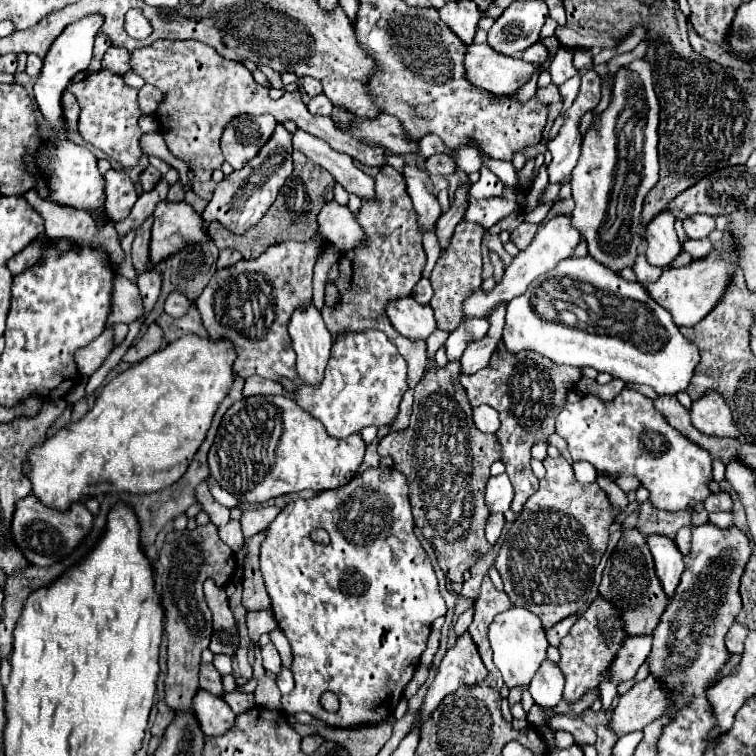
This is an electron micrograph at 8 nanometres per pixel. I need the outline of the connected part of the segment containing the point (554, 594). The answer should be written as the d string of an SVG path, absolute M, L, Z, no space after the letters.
M562 455L556 459L546 457L542 463L546 475L504 535L496 569L512 605L532 611L540 617L542 627L550 629L564 617L578 615L594 601L594 571L608 547L608 529L620 509L610 505L598 483L580 485L574 479L572 465Z

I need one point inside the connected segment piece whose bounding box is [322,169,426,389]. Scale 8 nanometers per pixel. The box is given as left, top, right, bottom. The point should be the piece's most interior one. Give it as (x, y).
(390, 264)

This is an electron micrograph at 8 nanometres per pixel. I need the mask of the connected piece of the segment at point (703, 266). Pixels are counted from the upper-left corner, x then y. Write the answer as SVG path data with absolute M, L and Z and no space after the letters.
M730 239L724 241L724 253L726 253L726 259L722 259L716 253L710 253L708 257L696 259L686 267L664 269L658 281L644 283L644 289L648 291L650 297L654 297L658 305L662 305L666 311L672 313L674 323L678 327L696 325L698 321L702 321L702 317L706 317L706 313L710 313L710 309L714 309L714 305L718 303L718 297L722 297L722 289L726 289L726 281L730 281L730 273L736 267L736 251Z

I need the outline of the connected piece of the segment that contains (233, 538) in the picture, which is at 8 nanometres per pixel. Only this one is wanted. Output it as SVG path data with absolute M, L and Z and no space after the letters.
M230 521L228 525L220 527L218 533L220 533L220 539L222 539L234 553L238 553L238 549L244 545L244 537L242 537L240 523L238 523L238 521Z

